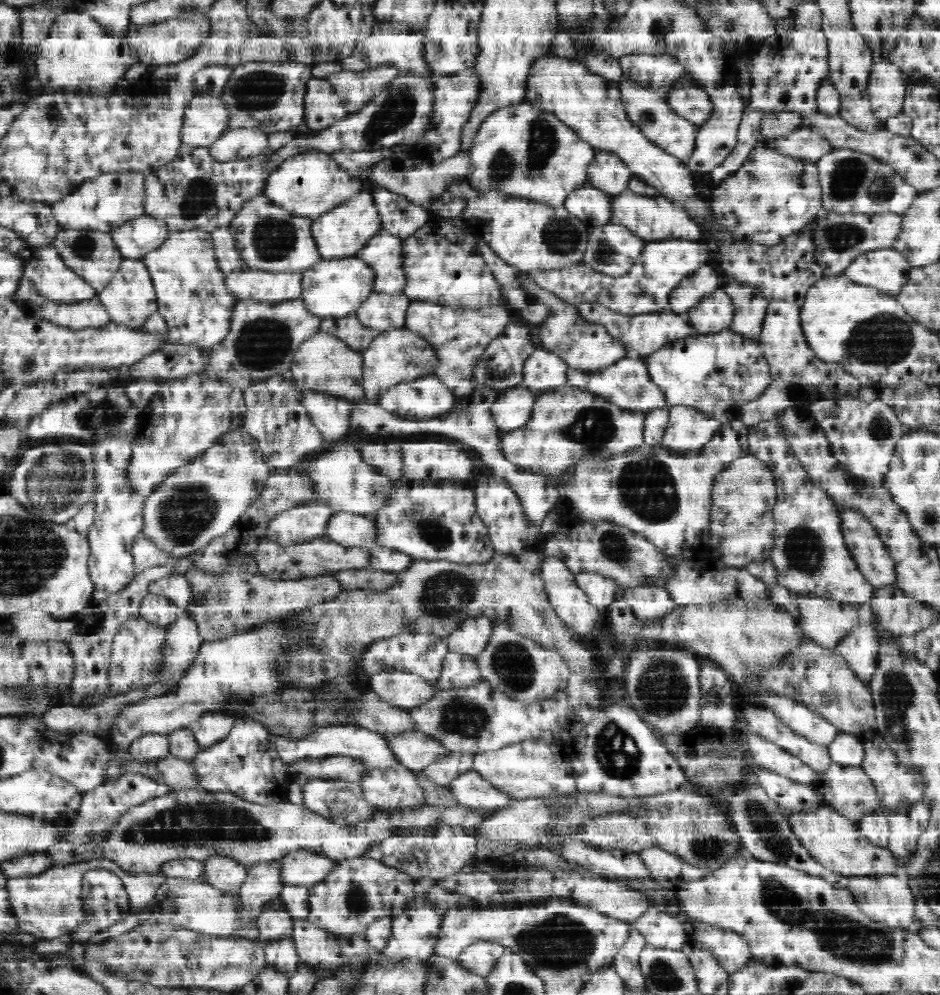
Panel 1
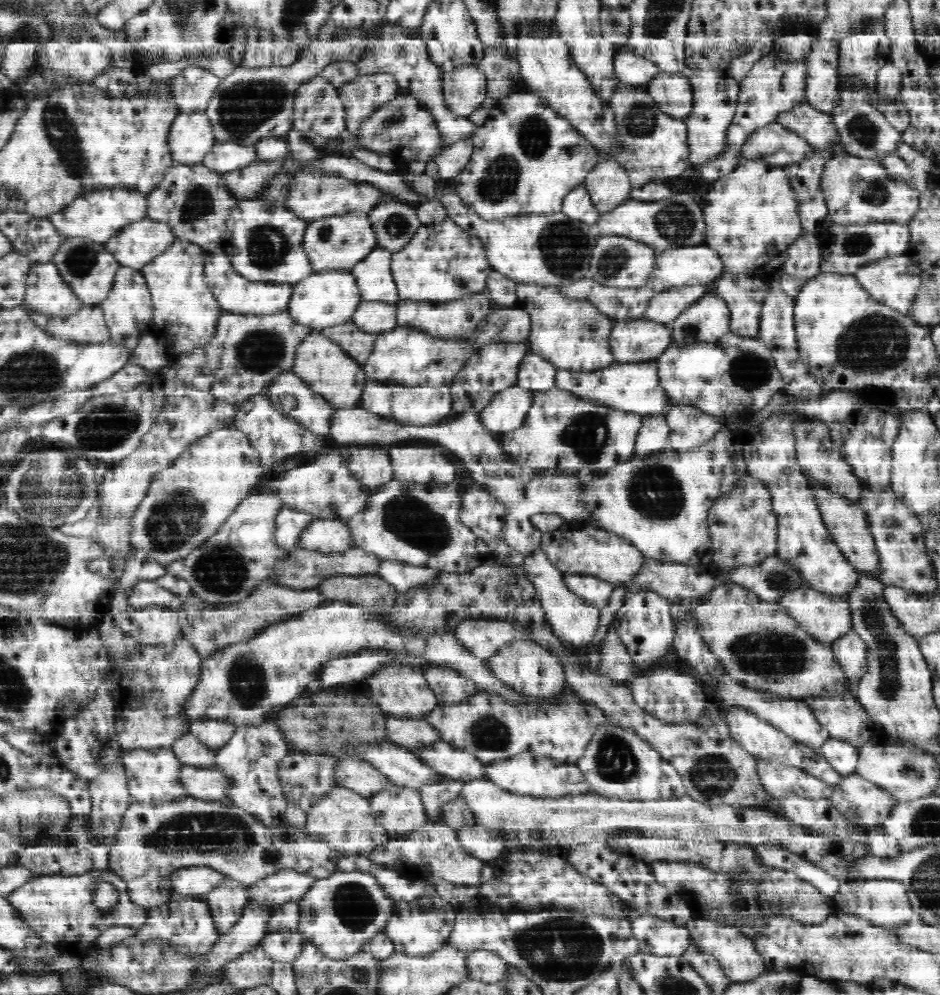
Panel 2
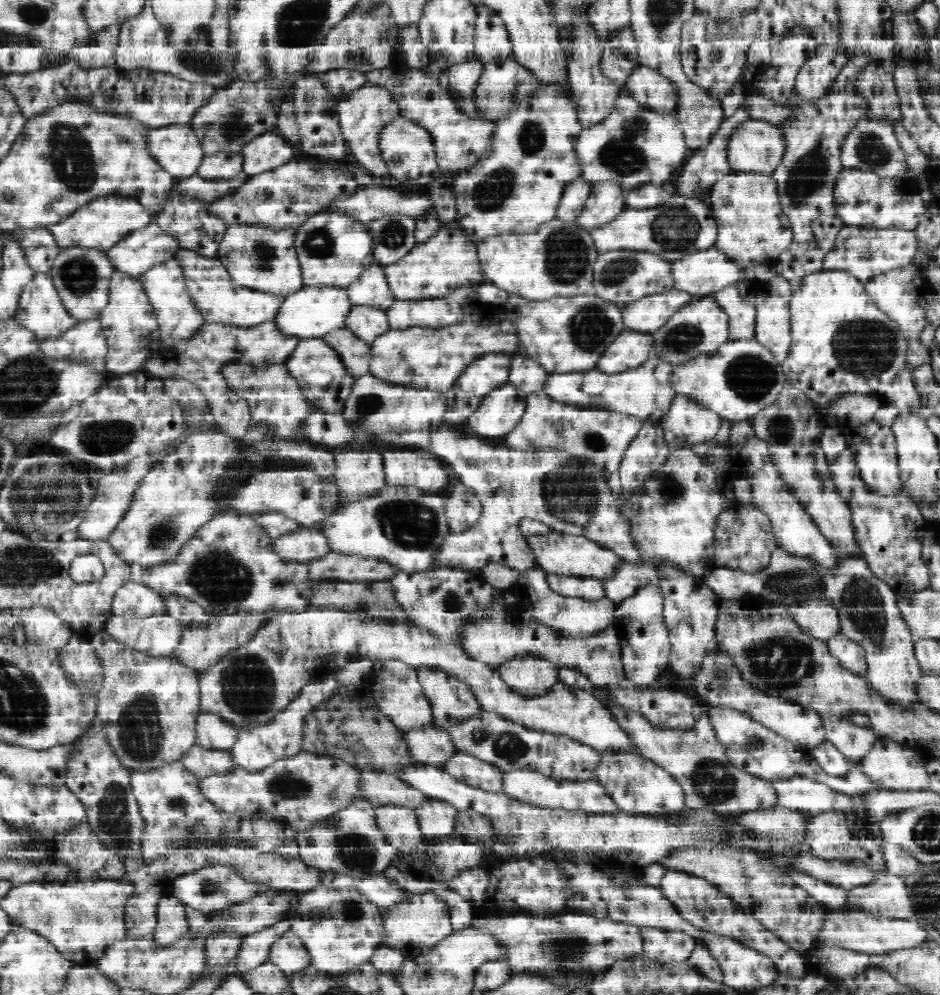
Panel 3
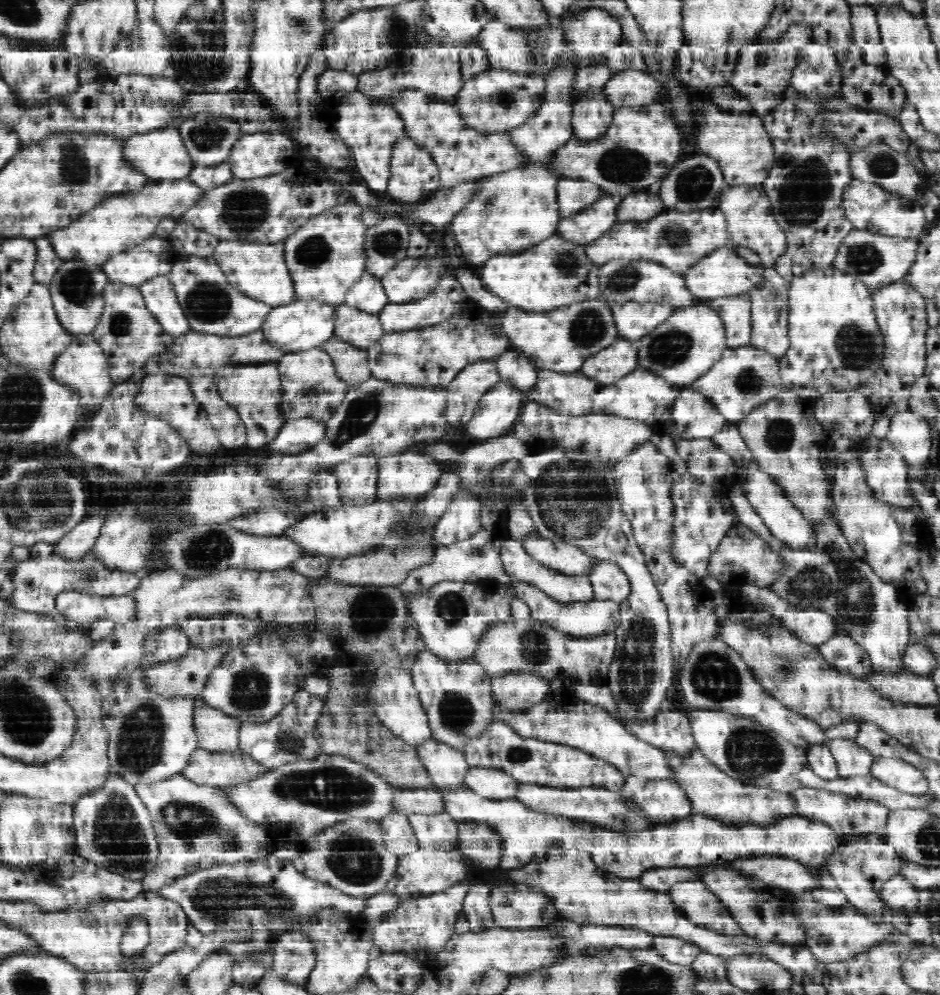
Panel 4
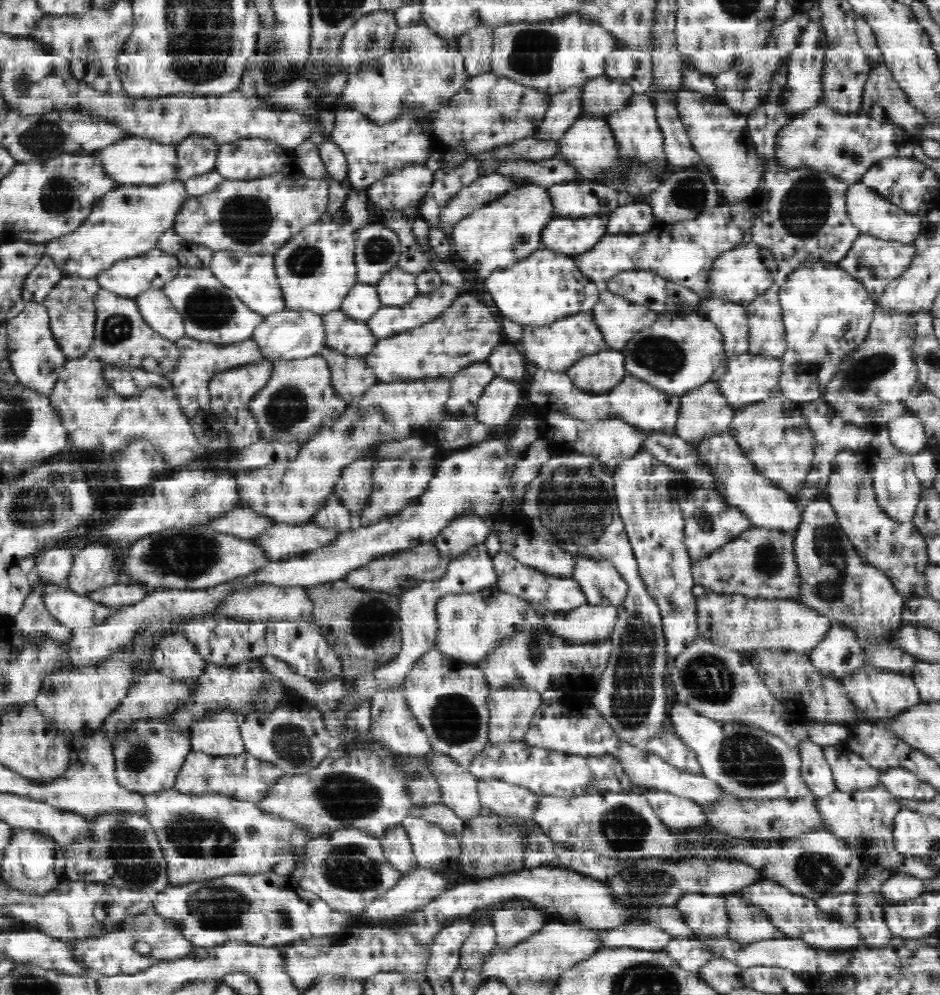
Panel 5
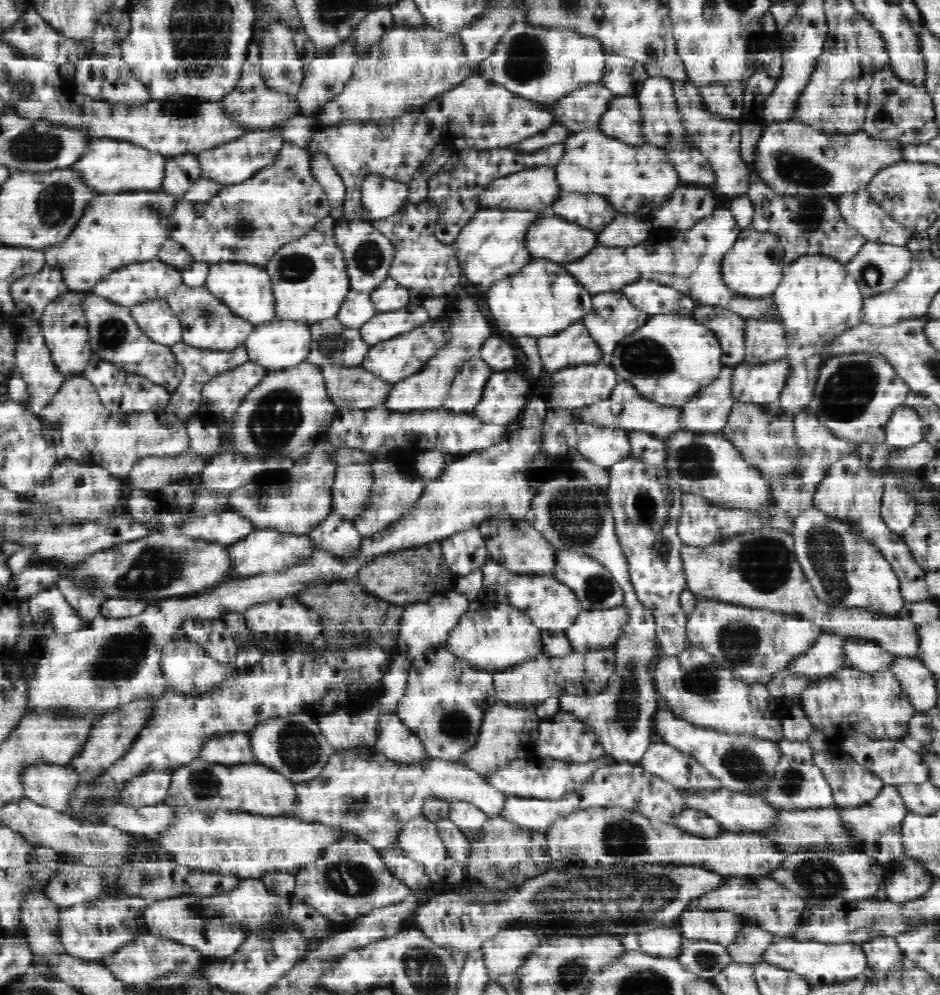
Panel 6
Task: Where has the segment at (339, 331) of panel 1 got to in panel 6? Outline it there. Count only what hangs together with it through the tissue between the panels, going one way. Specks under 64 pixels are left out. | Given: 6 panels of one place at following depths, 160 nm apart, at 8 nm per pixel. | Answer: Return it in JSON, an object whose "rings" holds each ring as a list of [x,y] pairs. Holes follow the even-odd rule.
{"rings":[[[328,363],[321,367],[329,398],[338,409],[368,410],[384,407],[393,383],[382,380],[361,365]]]}

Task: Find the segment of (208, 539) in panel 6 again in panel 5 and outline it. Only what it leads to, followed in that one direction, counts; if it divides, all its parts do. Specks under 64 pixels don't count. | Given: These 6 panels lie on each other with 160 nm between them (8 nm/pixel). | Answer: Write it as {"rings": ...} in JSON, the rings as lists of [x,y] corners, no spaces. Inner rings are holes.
{"rings":[[[240,506],[238,510],[220,515],[208,526],[220,533],[234,535],[240,539],[253,540],[260,534],[264,534],[266,530],[270,530],[275,524],[270,518]]]}

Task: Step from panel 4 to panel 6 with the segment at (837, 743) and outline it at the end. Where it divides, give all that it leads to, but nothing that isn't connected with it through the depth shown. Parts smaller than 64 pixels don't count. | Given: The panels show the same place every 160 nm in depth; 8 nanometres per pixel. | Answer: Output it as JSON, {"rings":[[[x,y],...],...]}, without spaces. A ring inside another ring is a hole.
{"rings":[[[816,752],[813,762],[823,771],[824,778],[831,786],[833,806],[860,807],[872,802],[879,794],[884,781],[865,766],[855,763],[844,752]]]}

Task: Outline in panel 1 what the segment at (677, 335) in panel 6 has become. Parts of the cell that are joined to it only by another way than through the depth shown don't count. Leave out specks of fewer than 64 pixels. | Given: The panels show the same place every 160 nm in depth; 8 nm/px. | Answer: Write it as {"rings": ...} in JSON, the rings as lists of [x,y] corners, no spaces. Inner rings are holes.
{"rings":[[[716,288],[714,294],[704,297],[688,314],[688,322],[695,334],[712,334],[729,328],[735,308],[732,300],[724,294],[723,288]]]}

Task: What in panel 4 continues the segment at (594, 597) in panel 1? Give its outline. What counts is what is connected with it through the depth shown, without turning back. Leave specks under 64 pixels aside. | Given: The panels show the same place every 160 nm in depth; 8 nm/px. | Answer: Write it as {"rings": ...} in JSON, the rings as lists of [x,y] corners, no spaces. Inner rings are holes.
{"rings":[[[506,539],[502,543],[500,559],[502,559],[504,570],[510,575],[512,583],[530,583],[532,586],[538,587],[545,594],[548,594],[548,597],[555,599],[556,602],[584,602],[592,600],[595,597],[595,592],[592,589],[588,576],[564,575],[550,570],[547,566],[533,560],[528,555],[521,540]]]}

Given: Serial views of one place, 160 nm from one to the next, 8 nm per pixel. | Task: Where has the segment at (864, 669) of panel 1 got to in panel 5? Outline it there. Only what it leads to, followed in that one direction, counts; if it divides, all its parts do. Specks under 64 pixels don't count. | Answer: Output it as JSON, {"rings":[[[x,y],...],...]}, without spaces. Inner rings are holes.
{"rings":[[[833,624],[818,646],[810,651],[812,665],[821,674],[830,677],[847,677],[855,670],[868,665],[868,656],[864,655],[858,636],[848,627]]]}

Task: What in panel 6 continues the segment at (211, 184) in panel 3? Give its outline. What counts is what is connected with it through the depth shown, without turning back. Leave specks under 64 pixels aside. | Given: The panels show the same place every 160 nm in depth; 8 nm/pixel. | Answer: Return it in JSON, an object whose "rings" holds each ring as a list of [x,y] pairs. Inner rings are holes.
{"rings":[[[162,188],[101,194],[90,201],[84,214],[80,217],[76,230],[67,236],[64,242],[54,244],[44,250],[45,262],[61,271],[63,281],[69,291],[91,294],[93,286],[104,276],[128,263],[154,260],[162,244],[170,238],[171,222],[169,217],[175,209],[177,199]]]}

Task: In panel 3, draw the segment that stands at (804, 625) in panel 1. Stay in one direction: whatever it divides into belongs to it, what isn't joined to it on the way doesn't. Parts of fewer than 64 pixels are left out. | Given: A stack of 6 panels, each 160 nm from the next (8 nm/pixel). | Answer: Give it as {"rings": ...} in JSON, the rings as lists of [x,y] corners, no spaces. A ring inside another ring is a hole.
{"rings":[[[826,598],[788,605],[792,618],[814,638],[827,641],[841,632],[839,614]]]}

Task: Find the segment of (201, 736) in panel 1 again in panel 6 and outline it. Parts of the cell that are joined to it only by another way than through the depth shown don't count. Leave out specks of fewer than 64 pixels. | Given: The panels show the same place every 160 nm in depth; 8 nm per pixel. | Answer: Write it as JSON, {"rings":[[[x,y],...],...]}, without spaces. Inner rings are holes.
{"rings":[[[222,732],[208,738],[200,750],[200,758],[210,764],[236,765],[258,762],[252,752],[249,734]]]}

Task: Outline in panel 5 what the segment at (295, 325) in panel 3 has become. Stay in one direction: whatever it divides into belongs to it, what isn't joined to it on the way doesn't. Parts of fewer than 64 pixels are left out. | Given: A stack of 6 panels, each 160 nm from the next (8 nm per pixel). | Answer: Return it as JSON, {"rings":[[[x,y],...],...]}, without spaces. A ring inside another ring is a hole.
{"rings":[[[282,310],[264,317],[263,321],[254,329],[252,339],[258,343],[263,351],[264,361],[296,360],[308,358],[319,352],[325,346],[325,328],[323,316],[312,311]]]}

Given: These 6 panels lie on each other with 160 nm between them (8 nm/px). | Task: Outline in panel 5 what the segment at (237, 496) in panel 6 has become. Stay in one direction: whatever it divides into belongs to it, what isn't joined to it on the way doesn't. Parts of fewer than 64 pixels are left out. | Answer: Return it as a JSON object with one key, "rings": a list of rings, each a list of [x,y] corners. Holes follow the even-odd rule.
{"rings":[[[429,378],[428,380],[408,380],[378,382],[364,392],[362,398],[354,399],[347,404],[344,414],[333,422],[332,426],[324,427],[310,442],[300,447],[300,454],[290,464],[268,464],[260,470],[252,470],[248,474],[238,476],[240,506],[250,508],[258,515],[268,514],[274,523],[288,525],[302,525],[312,522],[322,506],[326,506],[326,498],[334,493],[334,486],[340,478],[344,466],[352,464],[358,458],[368,458],[374,454],[374,450],[388,441],[402,441],[403,438],[417,435],[419,428],[428,425],[440,426],[442,417],[448,415],[446,408],[449,399],[451,379]]]}

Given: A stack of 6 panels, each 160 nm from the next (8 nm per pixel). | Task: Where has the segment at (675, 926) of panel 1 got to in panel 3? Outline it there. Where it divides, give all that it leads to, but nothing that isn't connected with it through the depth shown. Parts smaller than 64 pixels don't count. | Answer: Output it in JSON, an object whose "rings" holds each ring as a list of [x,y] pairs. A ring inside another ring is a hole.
{"rings":[[[642,928],[642,938],[644,938],[644,954],[658,962],[684,963],[696,948],[696,940],[684,932]]]}

